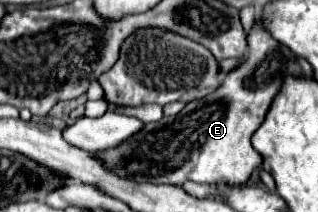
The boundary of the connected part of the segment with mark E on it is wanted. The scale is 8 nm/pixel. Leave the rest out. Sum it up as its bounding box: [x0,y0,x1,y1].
[102,20,302,186]

